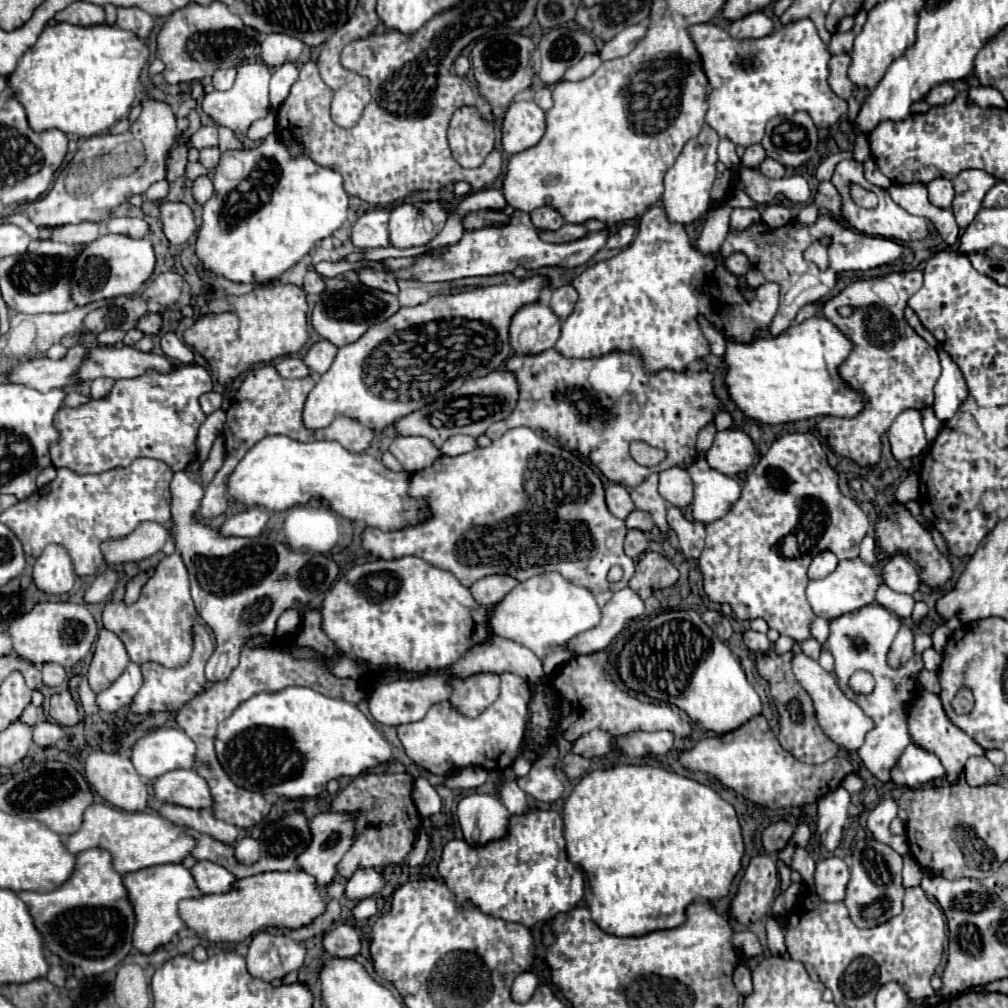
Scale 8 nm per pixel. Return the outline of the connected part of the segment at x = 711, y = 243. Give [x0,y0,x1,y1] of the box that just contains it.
[693,204,731,254]

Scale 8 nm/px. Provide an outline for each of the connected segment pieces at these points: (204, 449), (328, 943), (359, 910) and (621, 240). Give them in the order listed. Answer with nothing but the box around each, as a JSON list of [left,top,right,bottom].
[[197,410,225,462],[325,924,361,958],[351,898,377,920],[607,224,635,248]]

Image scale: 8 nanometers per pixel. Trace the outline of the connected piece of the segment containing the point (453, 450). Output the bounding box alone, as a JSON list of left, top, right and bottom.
[441,436,477,456]

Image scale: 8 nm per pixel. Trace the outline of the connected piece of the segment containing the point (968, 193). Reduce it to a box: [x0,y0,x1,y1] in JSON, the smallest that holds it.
[951,170,997,230]

